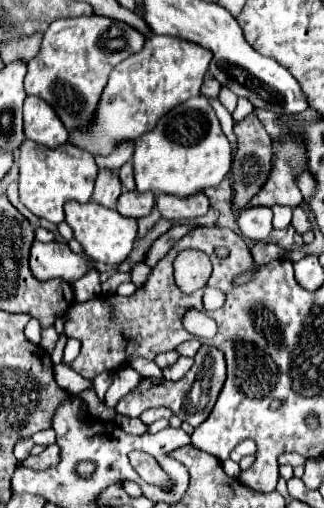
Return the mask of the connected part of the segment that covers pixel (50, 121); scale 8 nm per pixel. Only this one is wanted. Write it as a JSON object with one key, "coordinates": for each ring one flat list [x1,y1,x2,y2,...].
{"coordinates":[[28,95,24,101,24,135,48,149,56,149,68,141,68,131,54,109,36,95]]}

